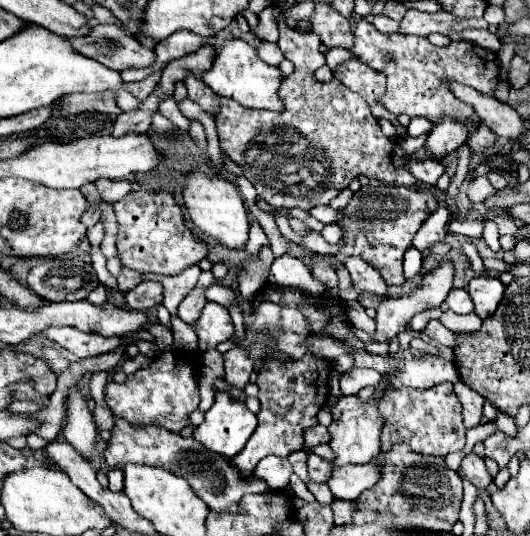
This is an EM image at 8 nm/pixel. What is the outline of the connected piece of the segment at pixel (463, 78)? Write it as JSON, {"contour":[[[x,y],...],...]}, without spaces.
{"contour":[[[360,20],[354,30],[354,44],[350,48],[350,54],[370,66],[372,70],[380,72],[388,80],[388,90],[382,98],[382,104],[398,114],[408,114],[410,118],[428,118],[434,124],[444,120],[454,122],[472,122],[480,124],[480,118],[468,104],[456,100],[452,96],[450,84],[466,84],[476,88],[482,94],[496,92],[498,86],[498,72],[500,72],[500,60],[494,52],[484,50],[482,46],[474,42],[450,42],[448,46],[432,46],[428,38],[420,36],[404,36],[404,34],[382,34],[378,32],[370,22]]]}

